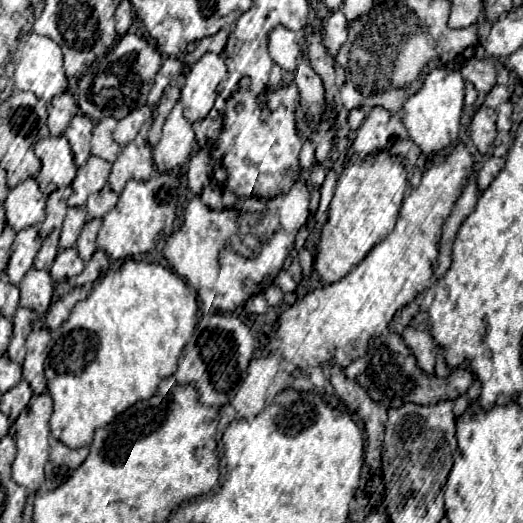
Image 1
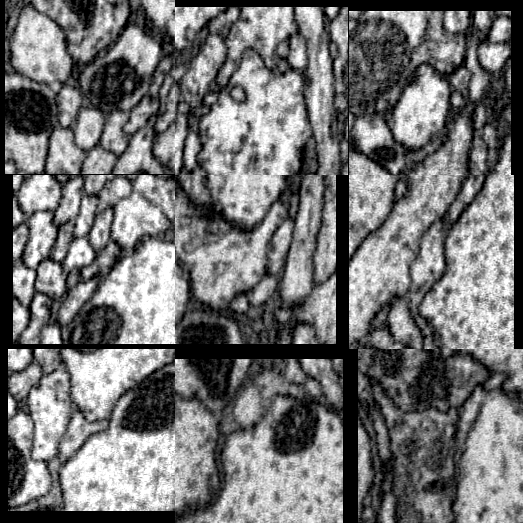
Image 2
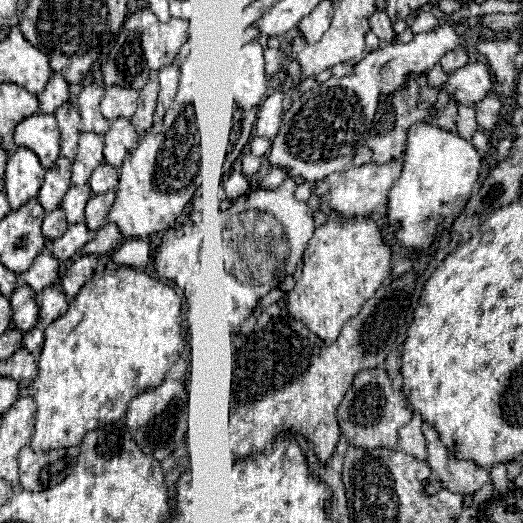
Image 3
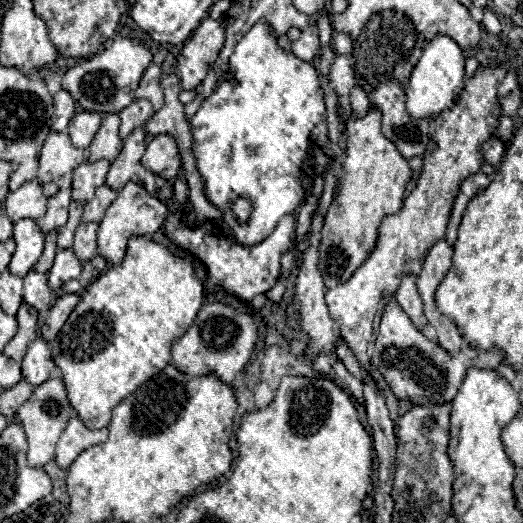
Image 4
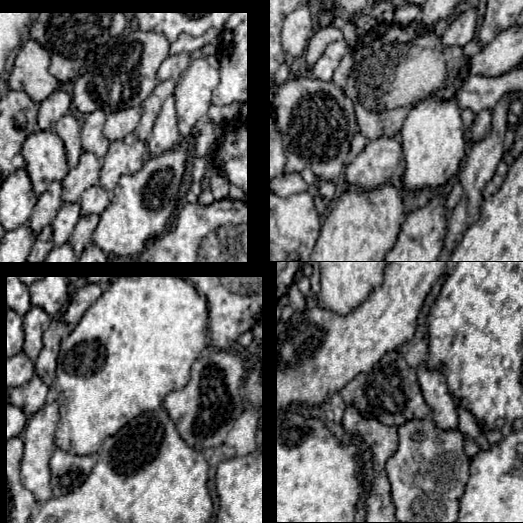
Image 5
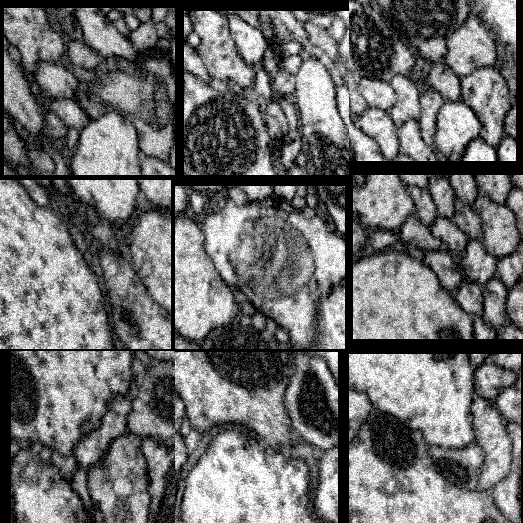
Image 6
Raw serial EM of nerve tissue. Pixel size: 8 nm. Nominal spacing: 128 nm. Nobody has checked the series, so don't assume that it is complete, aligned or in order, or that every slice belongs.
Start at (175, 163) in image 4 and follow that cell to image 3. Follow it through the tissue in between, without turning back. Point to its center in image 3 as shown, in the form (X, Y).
(169, 78)

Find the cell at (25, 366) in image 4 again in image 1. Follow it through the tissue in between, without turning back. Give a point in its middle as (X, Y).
(33, 365)

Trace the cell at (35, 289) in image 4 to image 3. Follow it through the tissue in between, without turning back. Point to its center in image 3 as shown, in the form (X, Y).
(47, 270)

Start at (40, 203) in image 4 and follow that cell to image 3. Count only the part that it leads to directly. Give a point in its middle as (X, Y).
(25, 174)

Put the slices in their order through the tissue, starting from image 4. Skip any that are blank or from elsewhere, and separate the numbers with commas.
4, 2, 1, 5, 6, 3

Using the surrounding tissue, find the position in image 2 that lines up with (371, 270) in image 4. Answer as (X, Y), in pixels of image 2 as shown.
(361, 270)

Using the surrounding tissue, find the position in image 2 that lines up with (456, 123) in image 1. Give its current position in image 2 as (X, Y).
(439, 146)

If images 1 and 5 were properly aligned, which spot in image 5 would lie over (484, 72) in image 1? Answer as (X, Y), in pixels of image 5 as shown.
(487, 83)

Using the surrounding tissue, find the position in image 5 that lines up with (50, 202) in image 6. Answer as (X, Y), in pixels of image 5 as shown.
(476, 196)

